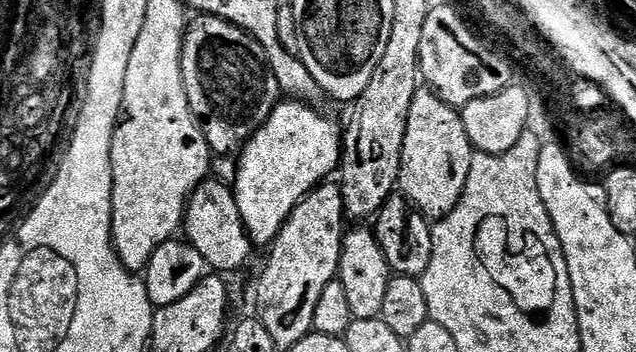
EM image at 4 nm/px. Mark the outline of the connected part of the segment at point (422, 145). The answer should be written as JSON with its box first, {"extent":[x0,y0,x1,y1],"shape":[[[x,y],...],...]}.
{"extent":[398,86,475,220],"shape":[[[429,86],[418,87],[412,100],[402,148],[398,187],[430,220],[445,218],[462,198],[475,153],[460,111],[449,106]]]}

